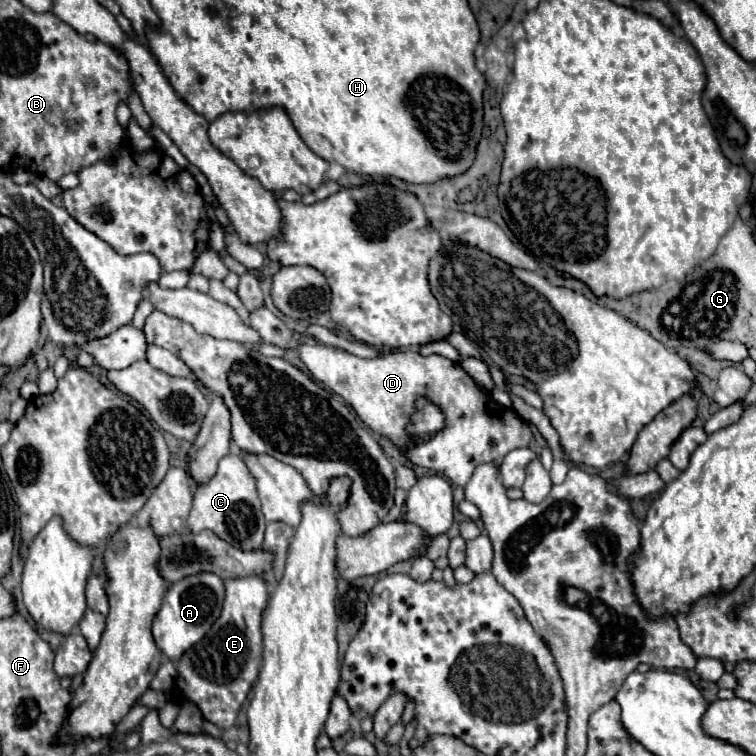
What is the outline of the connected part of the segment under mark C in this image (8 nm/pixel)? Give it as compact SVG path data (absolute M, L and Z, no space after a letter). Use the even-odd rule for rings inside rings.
M226 455L220 461L218 473L210 479L210 483L198 485L194 495L194 505L186 523L192 533L210 529L220 539L242 551L260 549L260 543L264 541L266 519L260 509L260 499L256 495L252 475L248 475L248 469L244 467L244 461L238 455Z

